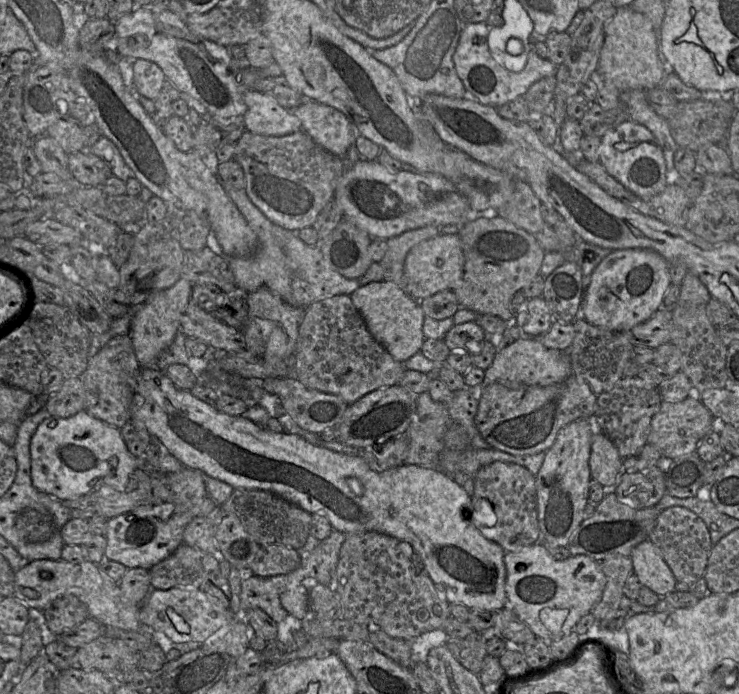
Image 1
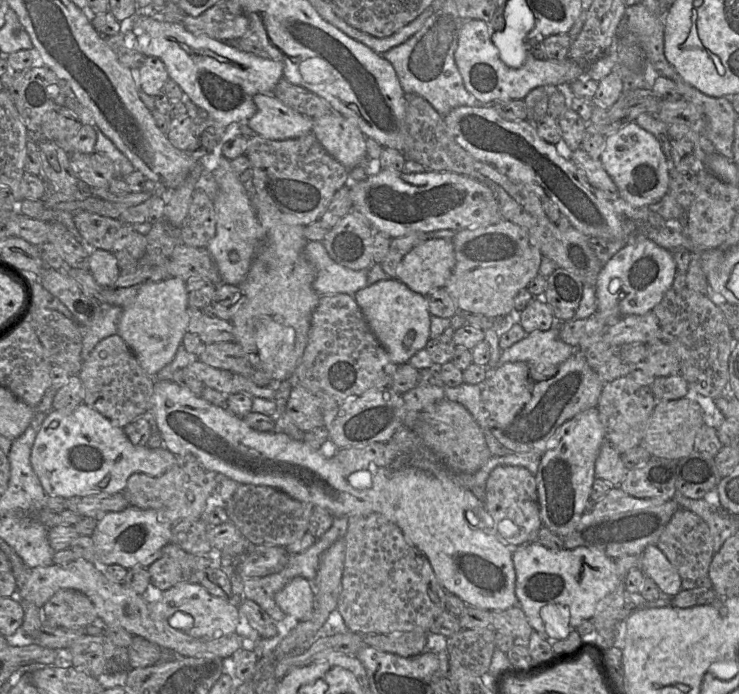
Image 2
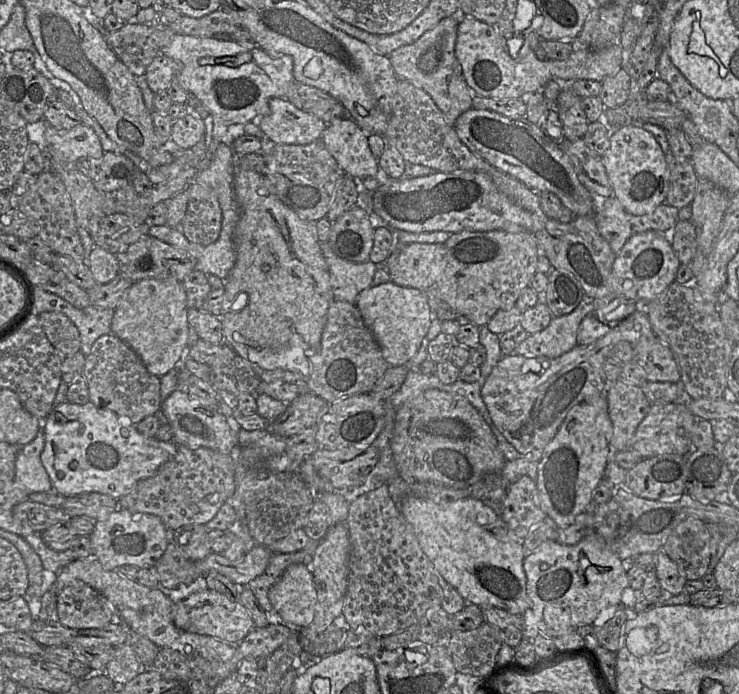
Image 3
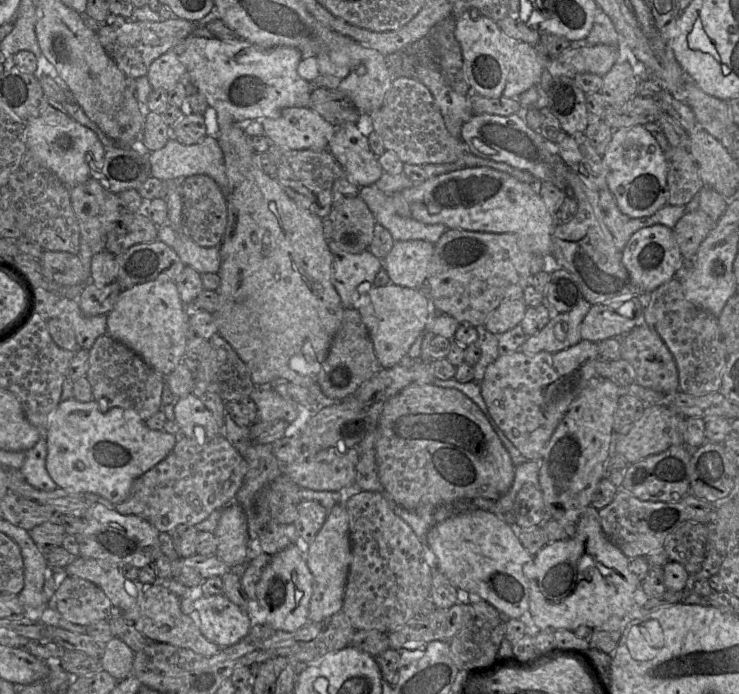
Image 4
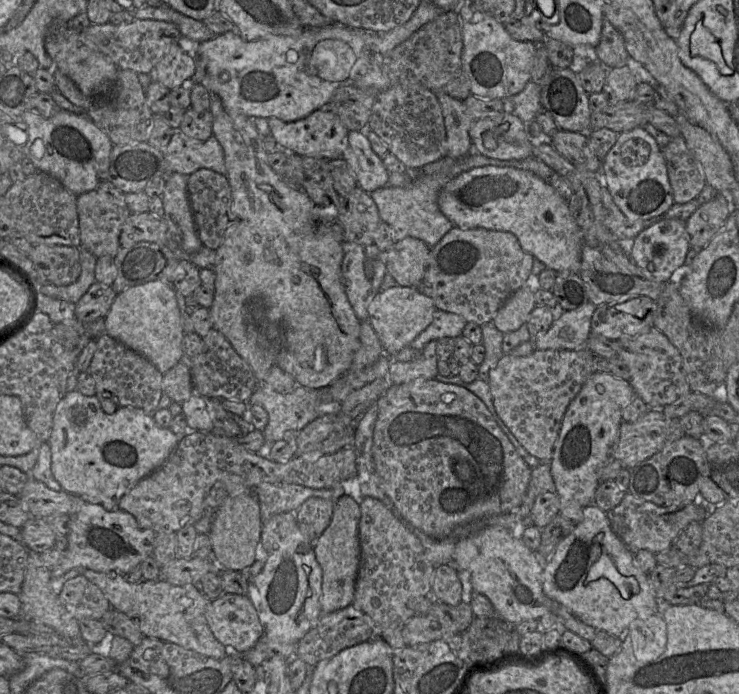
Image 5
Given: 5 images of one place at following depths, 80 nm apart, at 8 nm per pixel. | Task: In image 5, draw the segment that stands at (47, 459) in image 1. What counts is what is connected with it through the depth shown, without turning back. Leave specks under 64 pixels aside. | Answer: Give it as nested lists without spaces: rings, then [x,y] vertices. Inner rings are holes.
[[[76,389],[67,392],[57,405],[47,441],[51,450],[51,472],[62,490],[80,496],[87,503],[100,504],[108,511],[118,510],[120,499],[140,480],[161,467],[178,442],[174,432],[155,423],[153,413],[127,406],[108,414],[95,395],[85,396]]]

